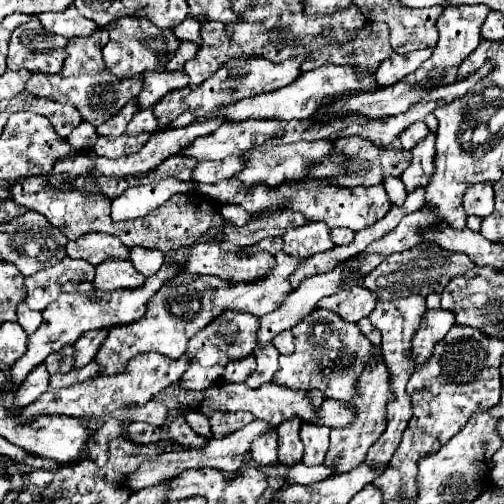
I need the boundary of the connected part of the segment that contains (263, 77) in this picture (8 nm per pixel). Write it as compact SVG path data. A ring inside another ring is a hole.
M236 57L236 61L226 61L204 81L204 85L196 85L192 93L186 97L186 105L190 111L196 111L198 117L208 115L210 111L222 107L222 105L232 105L244 97L252 97L258 93L274 91L284 85L290 85L298 75L300 75L300 65L304 63L304 57L292 57L282 63L272 63L264 57Z

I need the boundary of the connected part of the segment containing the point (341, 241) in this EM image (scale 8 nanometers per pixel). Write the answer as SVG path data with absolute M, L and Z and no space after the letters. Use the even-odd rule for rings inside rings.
M330 229L330 237L332 237L334 245L350 245L354 235L356 233L352 229Z

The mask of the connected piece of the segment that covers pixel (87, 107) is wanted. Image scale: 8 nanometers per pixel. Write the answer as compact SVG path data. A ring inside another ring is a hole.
M100 27L92 37L72 37L68 41L68 57L64 59L64 69L54 75L44 75L44 73L32 73L28 79L26 91L52 99L58 103L72 103L80 113L82 119L90 121L92 125L102 125L108 121L114 111L120 111L132 97L130 89L130 79L116 79L106 71L104 59L102 59L102 47L108 43L108 29Z

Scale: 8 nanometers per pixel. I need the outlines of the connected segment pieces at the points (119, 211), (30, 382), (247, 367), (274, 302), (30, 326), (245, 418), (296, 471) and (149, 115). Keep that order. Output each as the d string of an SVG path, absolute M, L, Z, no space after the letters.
M174 177L156 181L152 185L138 185L126 189L120 197L112 199L112 221L138 219L164 205L174 193L194 193L194 183L176 181Z
M38 365L36 369L32 369L32 373L28 373L28 377L24 379L24 383L18 389L18 395L14 399L14 407L26 407L32 401L36 401L44 391L50 389L48 385L48 369L46 365Z
M254 355L244 357L242 361L230 361L224 369L224 379L232 381L232 383L242 383L246 381L246 377L256 369L256 359Z
M280 251L276 253L276 269L272 269L268 277L260 277L260 281L252 281L252 285L230 285L228 281L212 275L176 277L166 281L152 301L148 301L148 309L140 321L132 325L114 325L108 331L108 337L96 355L96 361L104 365L102 373L112 375L124 371L128 359L140 351L158 351L166 357L178 359L186 351L188 341L224 309L246 311L256 317L272 313L292 291L290 275L294 273L296 265L300 265L300 257L286 257L286 253Z
M22 301L20 307L18 307L18 323L20 323L22 329L30 335L30 333L34 333L36 327L42 323L42 313L40 313L40 311L32 311L32 309L28 307L28 303Z
M210 413L210 427L212 427L212 435L216 437L222 437L222 435L228 435L232 431L236 431L238 427L250 423L254 417L252 413Z
M302 461L298 465L290 465L284 477L284 485L286 483L302 483L302 485L310 485L310 483L318 483L324 481L332 475L332 467L328 465L316 465L316 467L308 467Z
M144 109L144 111L138 111L134 115L134 119L128 123L128 129L126 133L134 135L134 133L142 133L142 131L150 131L150 133L156 133L158 121L156 121L156 115L152 113L152 109Z

